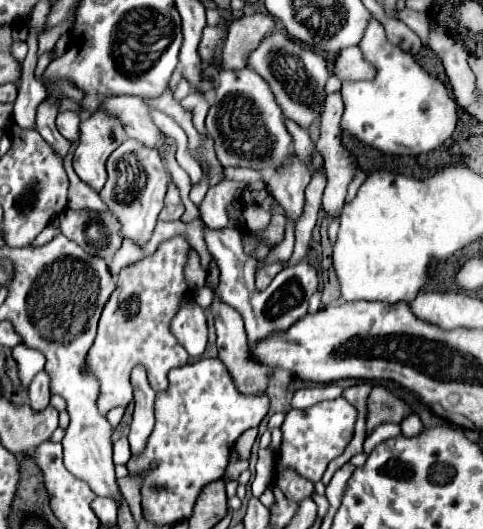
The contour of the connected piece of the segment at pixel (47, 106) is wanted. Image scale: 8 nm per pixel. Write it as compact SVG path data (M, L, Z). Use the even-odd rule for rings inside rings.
M46 96L40 106L36 108L36 132L46 140L50 142L50 146L54 146L54 150L58 150L60 156L66 156L66 152L70 150L70 142L58 134L56 126L54 126L54 120L58 116L58 110L60 110L60 102L54 98L54 96Z

